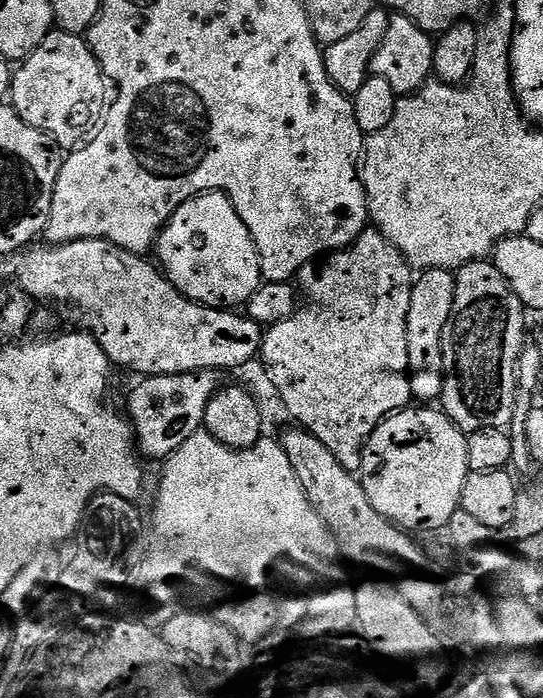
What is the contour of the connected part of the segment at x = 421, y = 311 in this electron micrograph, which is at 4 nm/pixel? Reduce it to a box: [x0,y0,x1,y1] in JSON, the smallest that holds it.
[406,268,456,401]

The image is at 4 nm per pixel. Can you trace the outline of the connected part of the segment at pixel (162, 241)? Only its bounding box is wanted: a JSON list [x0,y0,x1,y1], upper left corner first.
[154,190,262,306]

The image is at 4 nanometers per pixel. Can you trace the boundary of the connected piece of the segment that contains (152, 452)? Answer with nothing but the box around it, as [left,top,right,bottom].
[126,368,221,458]

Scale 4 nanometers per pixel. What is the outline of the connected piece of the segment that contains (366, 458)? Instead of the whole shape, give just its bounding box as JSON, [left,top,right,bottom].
[358,406,468,534]

